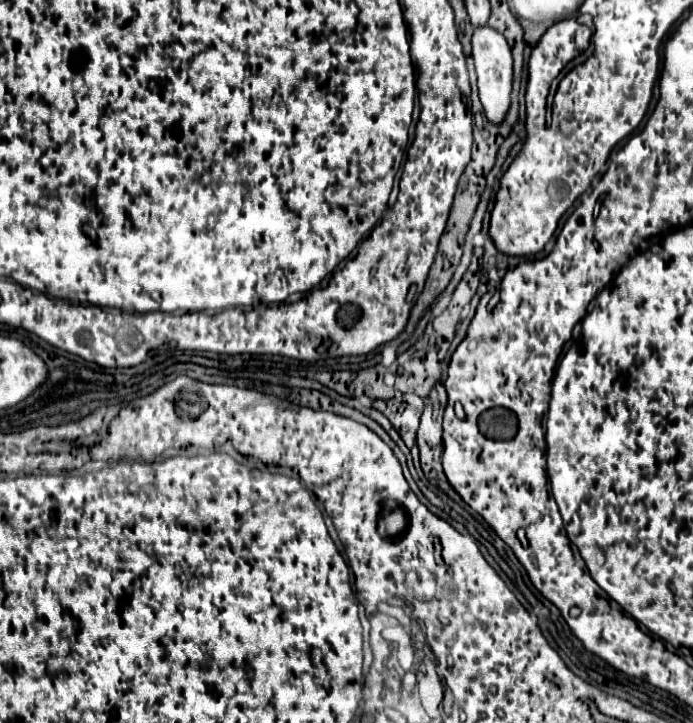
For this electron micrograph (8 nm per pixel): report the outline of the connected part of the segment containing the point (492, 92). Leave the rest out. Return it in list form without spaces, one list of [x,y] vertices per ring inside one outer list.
[[[479,26],[475,28],[471,36],[471,46],[473,46],[473,60],[475,60],[475,70],[479,78],[479,98],[485,110],[485,116],[491,122],[501,122],[509,110],[509,96],[511,96],[511,80],[513,80],[513,58],[511,58],[511,48],[505,40],[503,34],[499,34],[491,26]]]

